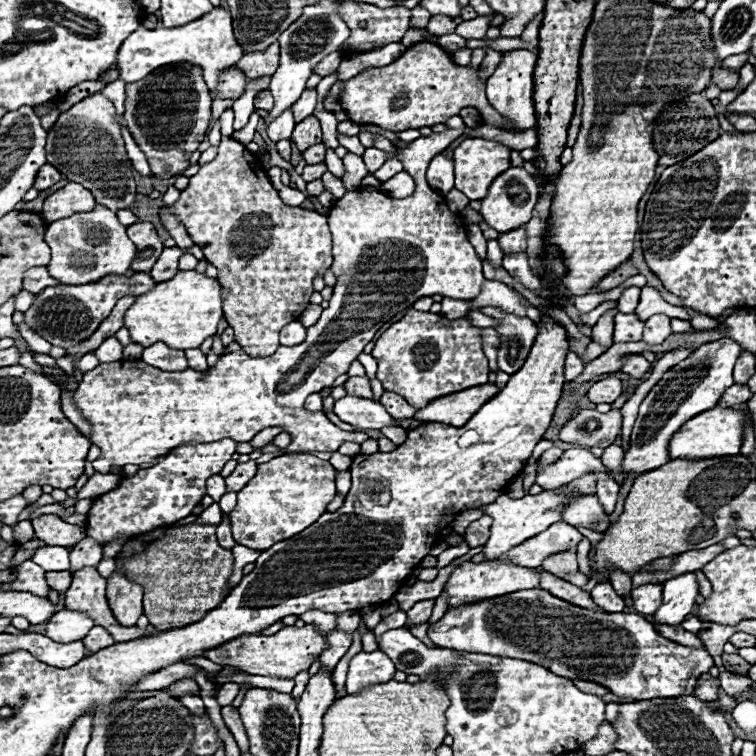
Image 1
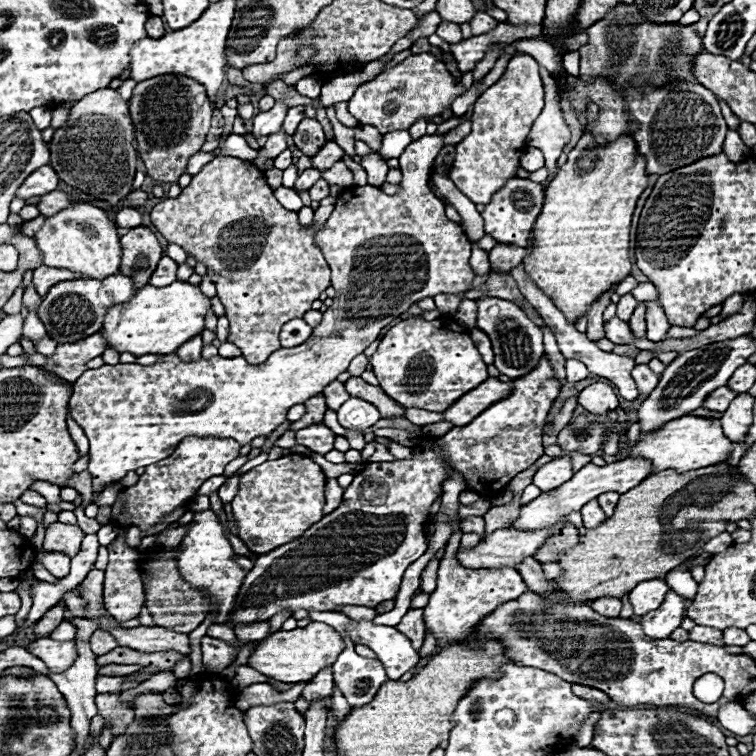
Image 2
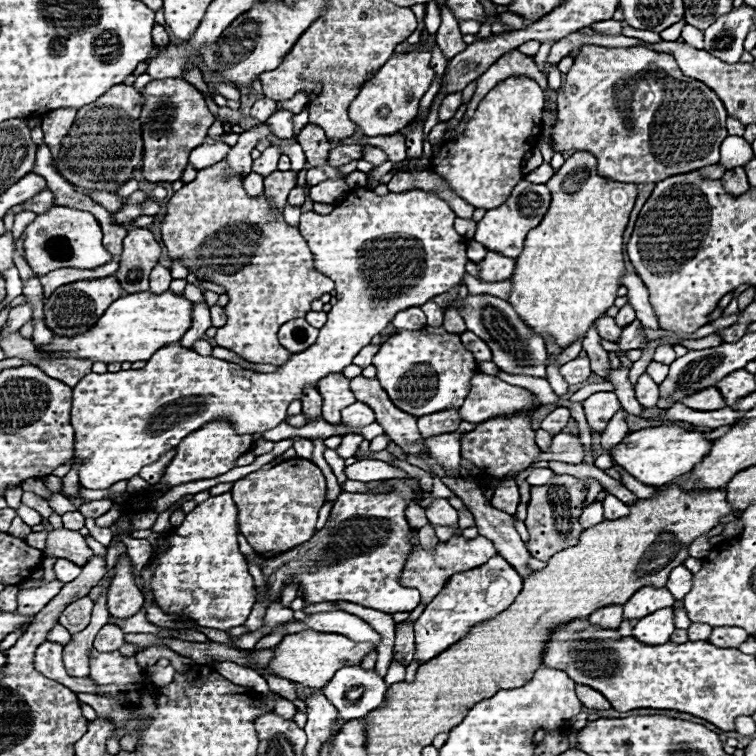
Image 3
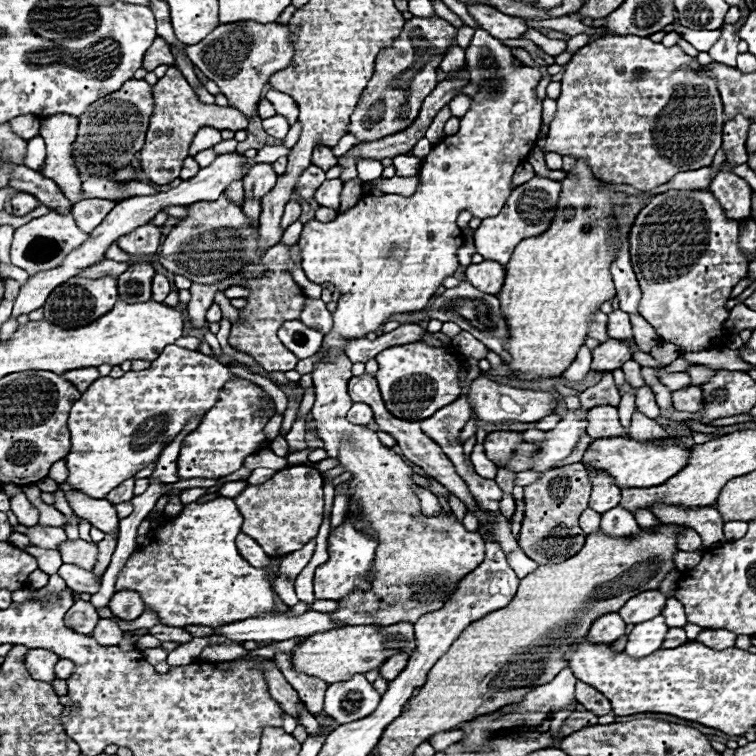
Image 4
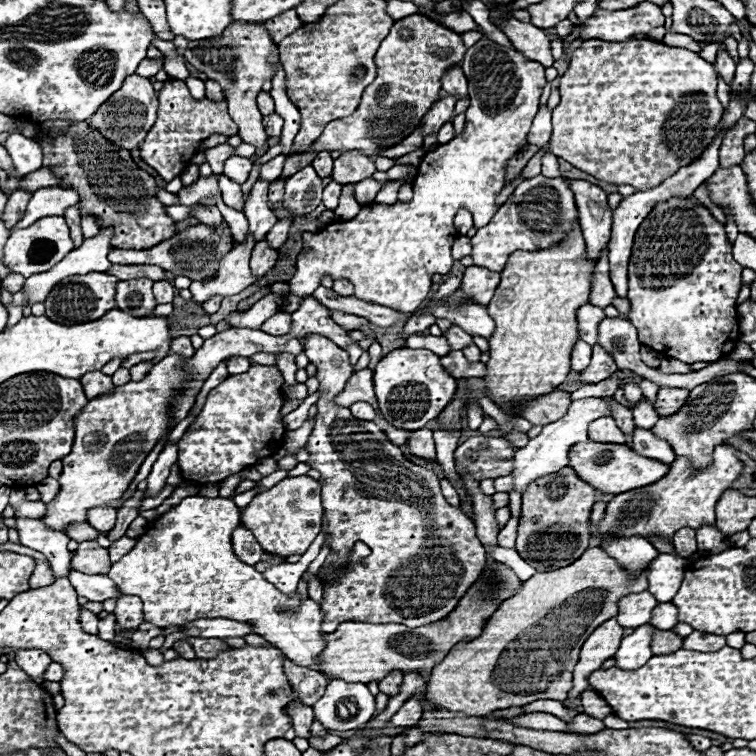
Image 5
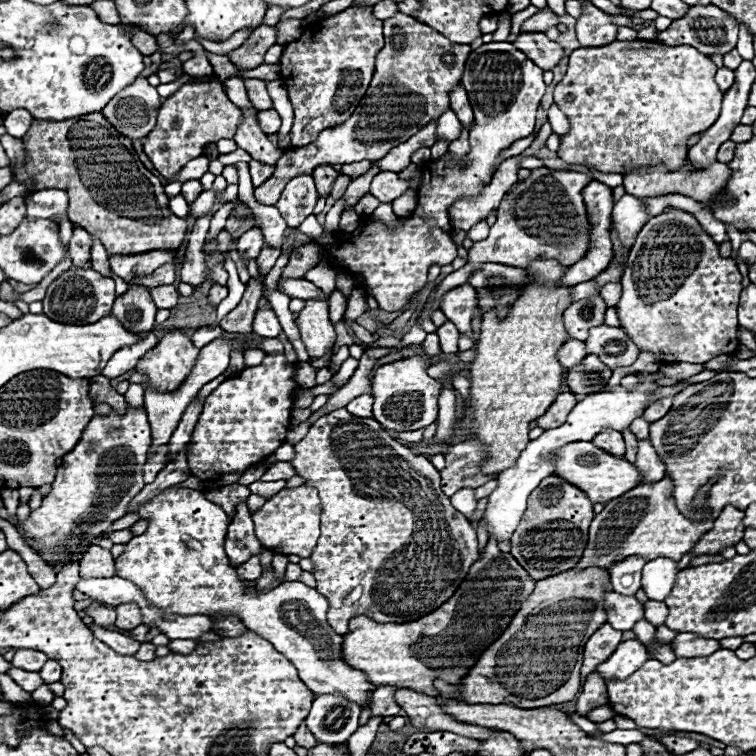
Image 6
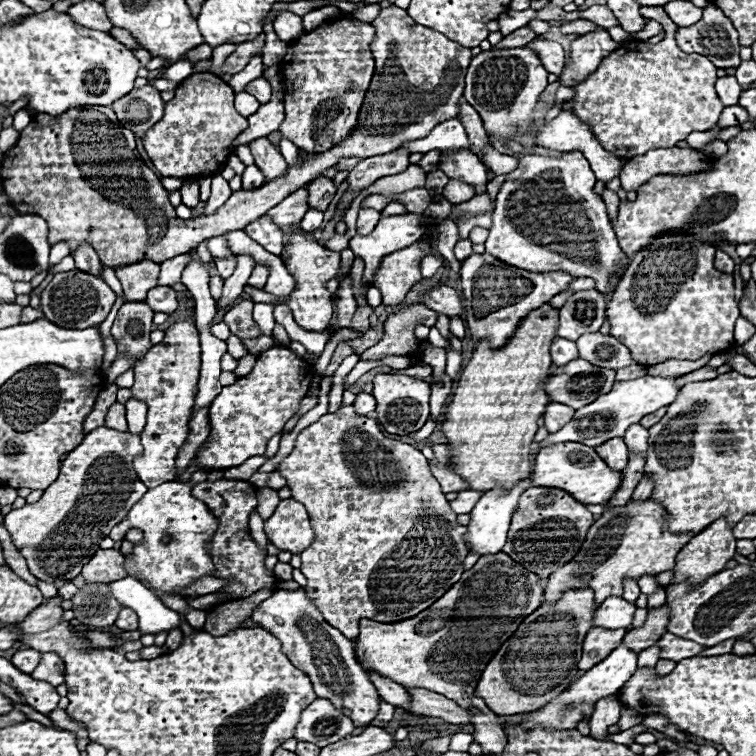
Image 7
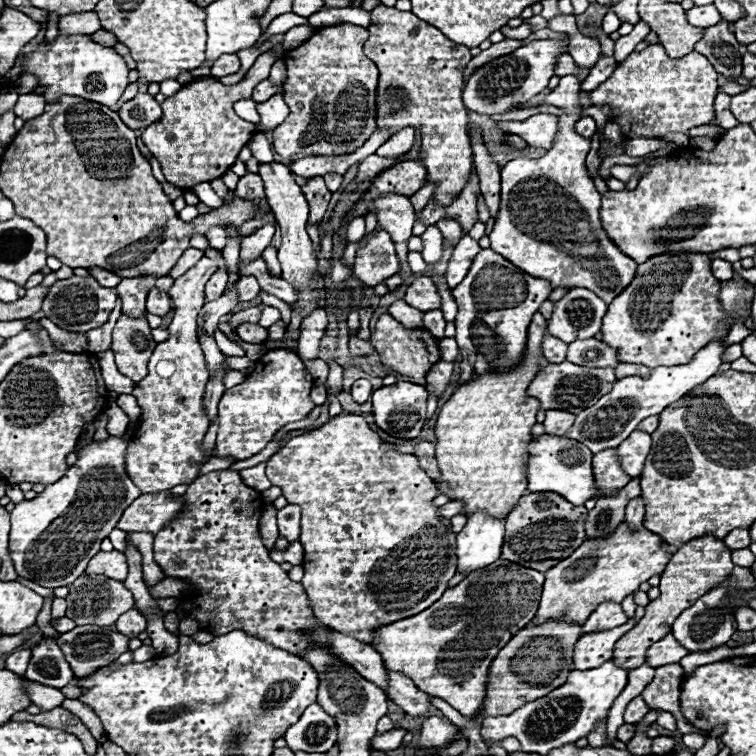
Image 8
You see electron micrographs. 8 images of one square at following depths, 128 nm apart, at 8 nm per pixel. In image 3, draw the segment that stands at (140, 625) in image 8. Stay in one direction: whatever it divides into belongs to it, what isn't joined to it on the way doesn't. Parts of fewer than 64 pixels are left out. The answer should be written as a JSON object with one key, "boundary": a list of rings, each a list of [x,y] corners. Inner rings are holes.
{"boundary":[[[118,558],[116,576],[108,588],[108,610],[116,618],[130,618],[140,612],[144,594],[134,584],[134,574],[128,558]]]}

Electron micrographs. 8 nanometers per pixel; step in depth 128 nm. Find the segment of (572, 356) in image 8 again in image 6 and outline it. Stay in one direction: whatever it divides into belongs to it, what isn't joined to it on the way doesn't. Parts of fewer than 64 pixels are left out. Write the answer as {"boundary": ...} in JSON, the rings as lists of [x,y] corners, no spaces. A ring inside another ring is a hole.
{"boundary":[[[606,324],[590,328],[586,350],[590,354],[598,354],[598,358],[602,358],[602,364],[610,366],[612,370],[630,366],[638,358],[638,348],[626,336],[626,332],[622,328],[612,328]]]}

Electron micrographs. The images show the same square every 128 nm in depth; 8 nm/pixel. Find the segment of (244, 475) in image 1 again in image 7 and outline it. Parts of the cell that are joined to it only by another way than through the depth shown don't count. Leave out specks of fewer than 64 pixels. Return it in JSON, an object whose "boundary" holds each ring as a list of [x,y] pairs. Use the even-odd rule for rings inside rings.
{"boundary":[[[166,482],[156,488],[150,488],[114,526],[110,532],[112,540],[124,538],[124,534],[130,528],[138,528],[144,532],[144,542],[134,546],[134,552],[130,558],[124,560],[124,566],[128,570],[128,576],[132,578],[144,578],[148,580],[156,590],[178,594],[188,584],[202,576],[210,576],[214,572],[214,564],[210,554],[204,550],[204,546],[210,542],[218,520],[208,512],[204,502],[192,496],[192,486],[180,484],[180,482]],[[164,538],[170,538],[168,544],[164,544]],[[298,588],[294,592],[274,592],[268,600],[260,602],[254,608],[252,620],[282,642],[282,652],[292,660],[296,668],[304,670],[310,676],[318,698],[326,698],[334,702],[338,710],[348,712],[356,728],[370,726],[374,714],[378,714],[380,696],[370,678],[364,676],[364,670],[352,652],[350,640],[322,618],[318,608],[306,596],[304,588]]]}

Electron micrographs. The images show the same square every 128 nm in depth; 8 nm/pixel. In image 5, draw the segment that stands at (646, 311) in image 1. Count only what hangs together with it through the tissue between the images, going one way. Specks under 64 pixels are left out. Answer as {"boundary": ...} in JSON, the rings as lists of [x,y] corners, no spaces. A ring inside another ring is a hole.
{"boundary":[[[592,346],[592,360],[586,370],[580,372],[582,384],[596,384],[600,380],[606,380],[610,374],[614,374],[618,368],[610,354],[606,354],[600,346]]]}

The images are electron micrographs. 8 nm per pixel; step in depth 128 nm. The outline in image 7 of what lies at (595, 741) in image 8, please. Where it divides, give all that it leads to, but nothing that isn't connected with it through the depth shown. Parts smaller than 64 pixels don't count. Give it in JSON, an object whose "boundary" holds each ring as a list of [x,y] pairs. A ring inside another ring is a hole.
{"boundary":[[[614,696],[598,700],[589,720],[590,735],[598,740],[608,740],[608,728],[618,722],[620,708],[622,704]]]}

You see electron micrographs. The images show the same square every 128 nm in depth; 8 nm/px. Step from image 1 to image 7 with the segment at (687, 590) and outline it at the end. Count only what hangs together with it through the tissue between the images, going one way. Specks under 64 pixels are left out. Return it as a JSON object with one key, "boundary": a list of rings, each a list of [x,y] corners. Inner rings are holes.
{"boundary":[[[620,644],[616,650],[612,650],[612,654],[608,658],[604,658],[600,664],[592,666],[590,670],[586,670],[580,678],[576,678],[568,690],[564,690],[558,698],[550,700],[546,706],[540,706],[534,712],[526,712],[522,720],[518,720],[518,724],[526,730],[532,730],[536,726],[540,728],[554,728],[554,730],[572,730],[578,728],[580,720],[590,718],[594,712],[594,706],[598,700],[616,694],[626,682],[628,678],[636,672],[636,654],[632,650],[628,650],[624,644]]]}

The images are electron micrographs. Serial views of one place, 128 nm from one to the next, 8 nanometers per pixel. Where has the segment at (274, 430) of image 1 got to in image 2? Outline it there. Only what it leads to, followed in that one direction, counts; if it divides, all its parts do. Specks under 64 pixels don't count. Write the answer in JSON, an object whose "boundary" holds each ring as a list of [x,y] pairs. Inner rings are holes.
{"boundary":[[[322,396],[310,398],[304,406],[306,406],[306,414],[304,414],[304,418],[301,418],[292,424],[292,430],[294,432],[296,432],[296,430],[302,430],[302,428],[308,426],[308,424],[312,426],[312,424],[322,422],[322,416],[324,416],[324,412],[326,412],[326,402],[324,402]]]}

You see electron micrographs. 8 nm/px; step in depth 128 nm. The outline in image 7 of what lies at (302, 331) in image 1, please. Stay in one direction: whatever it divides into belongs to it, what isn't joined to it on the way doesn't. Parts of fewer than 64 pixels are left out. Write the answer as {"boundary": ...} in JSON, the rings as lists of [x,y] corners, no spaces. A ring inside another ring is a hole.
{"boundary":[[[254,304],[254,320],[260,326],[262,334],[272,336],[272,328],[274,328],[274,316],[272,316],[274,306],[272,304]]]}

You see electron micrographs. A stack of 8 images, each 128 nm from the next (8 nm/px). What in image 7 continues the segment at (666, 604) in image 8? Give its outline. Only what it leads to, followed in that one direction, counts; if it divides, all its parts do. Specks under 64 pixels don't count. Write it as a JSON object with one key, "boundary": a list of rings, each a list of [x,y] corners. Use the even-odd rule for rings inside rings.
{"boundary":[[[718,518],[714,524],[710,524],[706,530],[690,538],[690,542],[678,552],[674,576],[670,584],[674,582],[702,582],[702,578],[710,578],[710,574],[718,574],[718,570],[724,570],[726,564],[734,558],[736,552],[736,538],[732,534],[732,528],[726,526],[724,518]],[[664,604],[660,608],[648,610],[648,618],[640,628],[632,628],[624,636],[624,644],[640,654],[642,650],[650,648],[654,642],[658,642],[666,634],[666,622],[670,622],[670,608]]]}

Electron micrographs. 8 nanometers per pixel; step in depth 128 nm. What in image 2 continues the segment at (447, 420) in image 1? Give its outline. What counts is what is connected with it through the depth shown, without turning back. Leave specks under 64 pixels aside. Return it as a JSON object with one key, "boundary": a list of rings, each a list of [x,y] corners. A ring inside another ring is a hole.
{"boundary":[[[490,376],[486,382],[482,382],[482,386],[476,386],[474,390],[470,390],[470,394],[464,394],[460,400],[456,400],[444,412],[444,420],[452,422],[454,426],[466,426],[478,414],[482,414],[486,406],[500,402],[502,398],[506,398],[506,394],[510,394],[510,384]]]}

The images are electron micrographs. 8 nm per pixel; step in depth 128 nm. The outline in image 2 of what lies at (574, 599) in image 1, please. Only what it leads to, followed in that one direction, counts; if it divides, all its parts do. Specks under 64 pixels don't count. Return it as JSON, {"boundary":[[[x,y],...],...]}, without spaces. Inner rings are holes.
{"boundary":[[[524,558],[524,562],[520,562],[516,566],[516,570],[522,574],[528,590],[532,592],[538,592],[538,594],[544,594],[544,592],[552,592],[552,586],[554,582],[548,580],[540,568],[540,564],[534,560],[534,558]]]}

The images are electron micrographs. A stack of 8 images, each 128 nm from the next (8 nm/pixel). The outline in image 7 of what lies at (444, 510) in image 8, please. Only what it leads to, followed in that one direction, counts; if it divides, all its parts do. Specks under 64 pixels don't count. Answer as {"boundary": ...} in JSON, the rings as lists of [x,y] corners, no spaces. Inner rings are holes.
{"boundary":[[[466,490],[466,492],[458,494],[458,498],[450,502],[450,506],[452,506],[452,510],[454,510],[456,514],[468,514],[468,512],[474,508],[474,504],[478,502],[478,498],[480,498],[480,492],[470,492],[470,490]]]}

